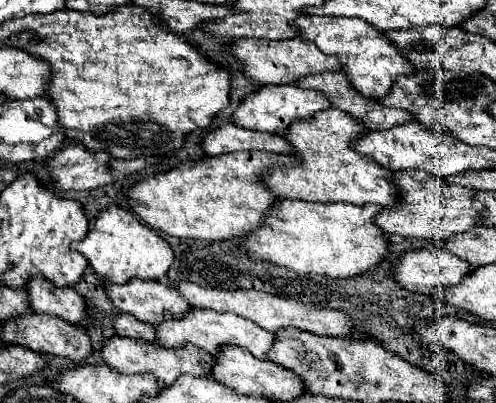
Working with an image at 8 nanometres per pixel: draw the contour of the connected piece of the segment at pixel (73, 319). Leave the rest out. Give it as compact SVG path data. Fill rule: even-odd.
M36 277L36 281L28 281L26 293L32 301L34 313L56 315L74 325L84 325L88 321L86 303L82 295L78 295L72 287L52 289L52 285L44 281L44 277Z

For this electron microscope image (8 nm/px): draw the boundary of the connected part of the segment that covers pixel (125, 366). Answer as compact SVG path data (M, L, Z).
M108 337L102 343L102 361L120 371L120 373L152 373L162 385L172 385L180 375L206 375L206 369L200 365L200 359L210 361L210 355L204 349L196 349L196 345L184 345L176 349L166 349L160 345L152 345L144 339L130 339L130 337Z

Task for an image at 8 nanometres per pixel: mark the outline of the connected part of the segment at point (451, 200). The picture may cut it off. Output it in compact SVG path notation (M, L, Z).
M396 171L394 183L400 191L402 205L382 209L380 217L376 217L376 225L382 227L386 233L404 235L414 239L434 239L442 241L456 233L464 233L476 227L480 221L480 205L476 205L476 189L448 185L436 175L428 175L424 171Z

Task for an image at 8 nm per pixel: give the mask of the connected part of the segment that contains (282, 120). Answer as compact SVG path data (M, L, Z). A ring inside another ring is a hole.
M266 85L264 89L246 97L244 103L234 111L232 119L234 119L234 125L238 125L238 127L278 133L278 131L288 129L296 121L312 119L312 115L316 115L318 111L326 111L330 107L332 107L332 103L320 91L300 89L298 85Z

